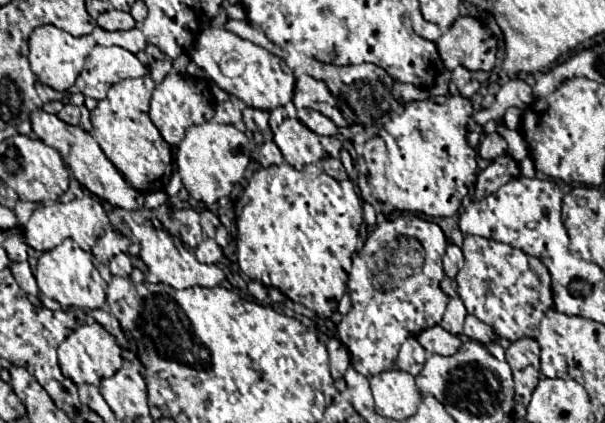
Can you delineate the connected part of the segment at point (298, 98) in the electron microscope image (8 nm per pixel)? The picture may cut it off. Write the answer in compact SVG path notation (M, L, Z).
M299 72L297 74L297 86L295 86L293 104L295 104L297 110L311 108L311 110L317 110L317 112L325 114L337 126L347 126L345 120L343 120L343 116L339 114L339 110L335 106L333 96L329 94L329 88L323 82L311 78L305 72Z

